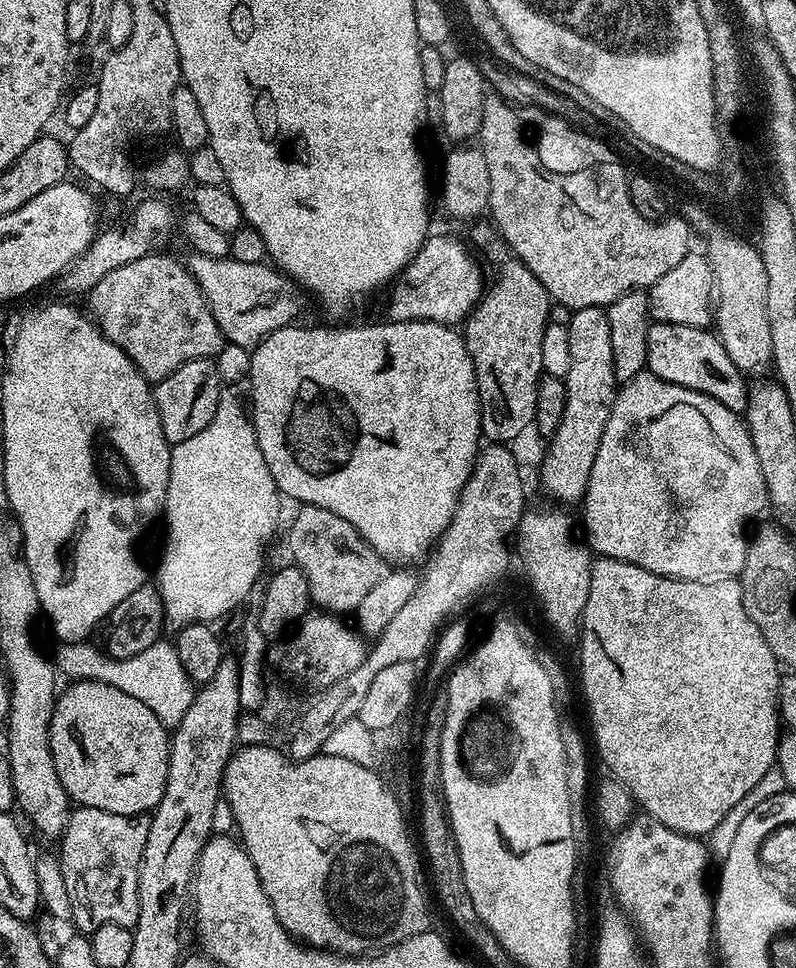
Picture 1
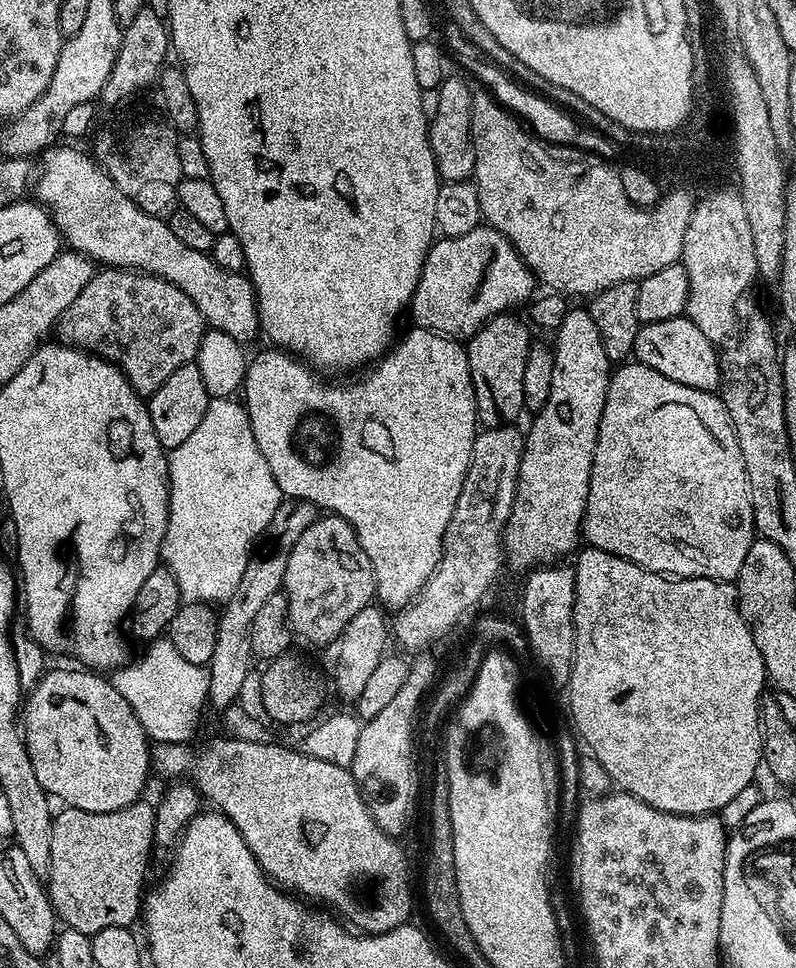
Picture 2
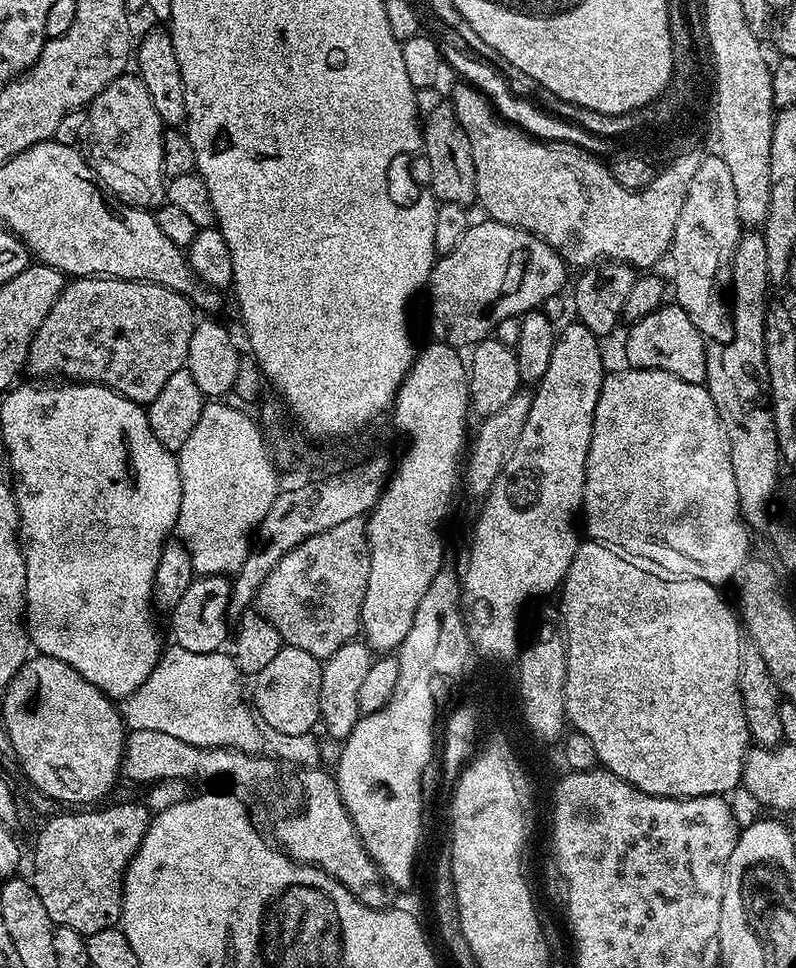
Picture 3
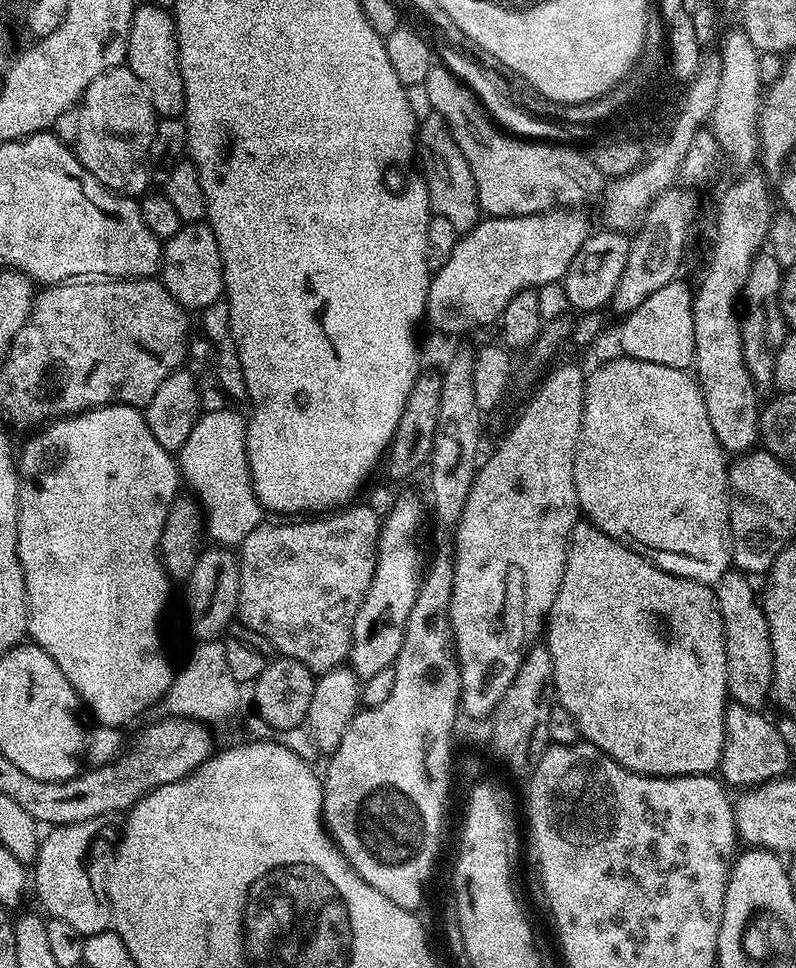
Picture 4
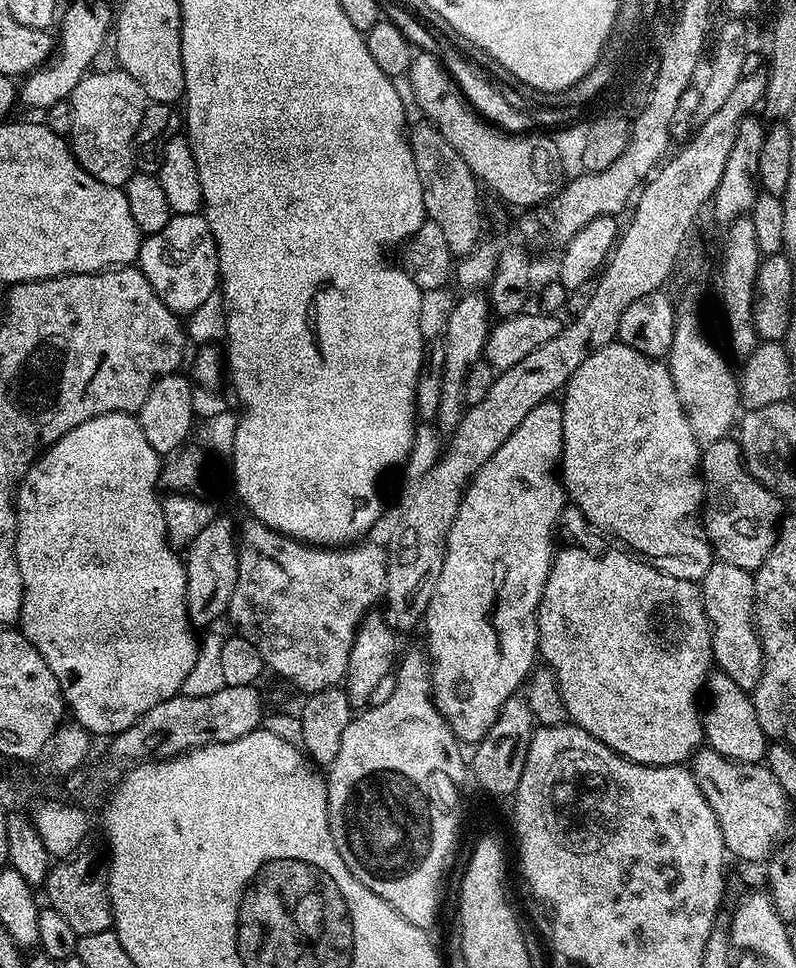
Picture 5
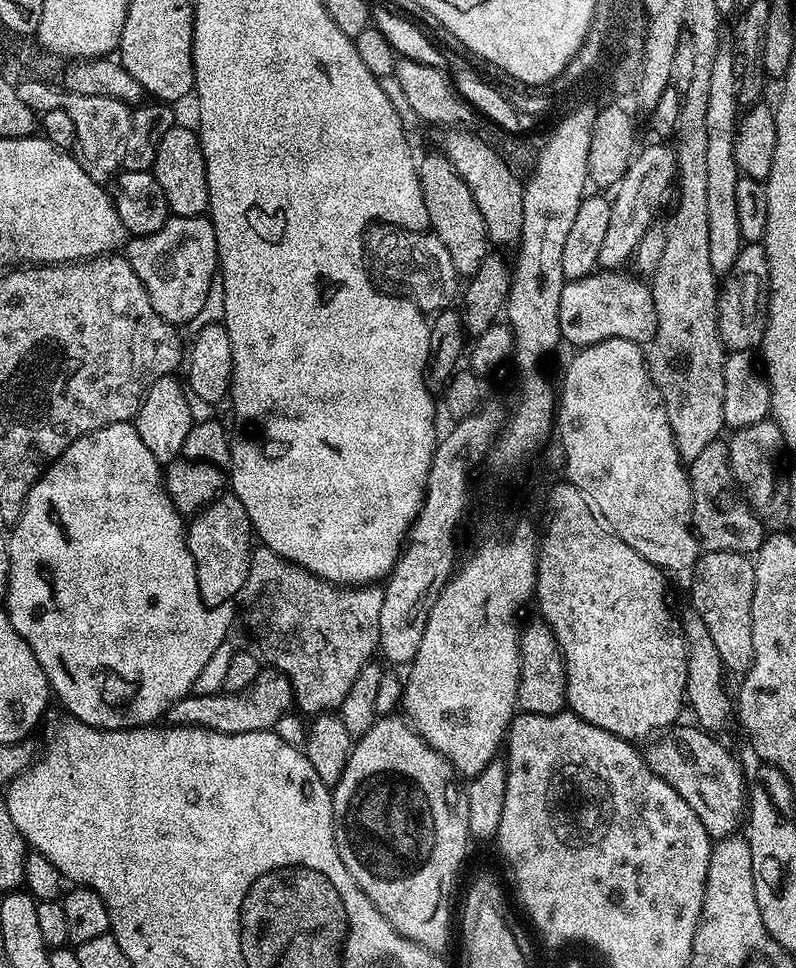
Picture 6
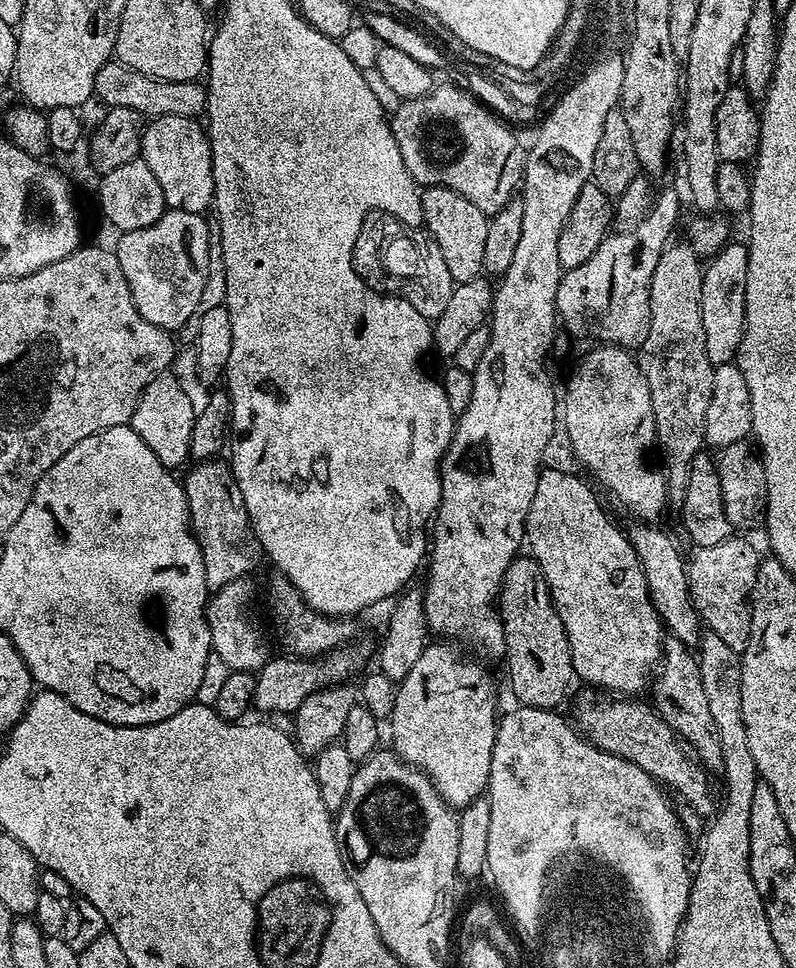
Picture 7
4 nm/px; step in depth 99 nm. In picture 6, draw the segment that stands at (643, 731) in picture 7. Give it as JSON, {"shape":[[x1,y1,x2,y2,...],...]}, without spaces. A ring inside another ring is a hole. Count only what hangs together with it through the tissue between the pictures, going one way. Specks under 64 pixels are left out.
{"shape":[[699,726,680,727,673,727,664,734,669,736,664,736,661,740,654,741,648,749,643,749,644,761,654,774,658,774,658,778,674,786,674,790,686,798,686,806,690,806,690,810,702,818,702,826,706,826,713,841,722,840,739,829,746,816,744,772,735,758,716,741,717,737,713,733,706,732]]}

